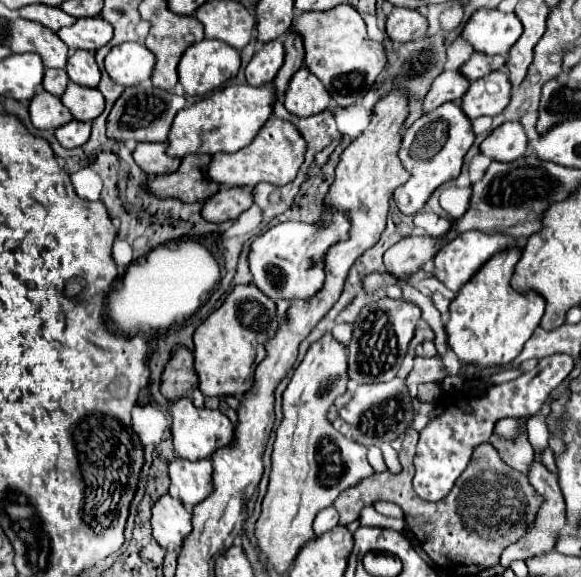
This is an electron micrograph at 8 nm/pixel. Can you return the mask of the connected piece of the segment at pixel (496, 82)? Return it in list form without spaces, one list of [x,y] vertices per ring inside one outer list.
[[[501,70],[471,82],[469,90],[461,98],[463,112],[473,120],[479,116],[497,116],[507,108],[511,100],[509,76]]]

